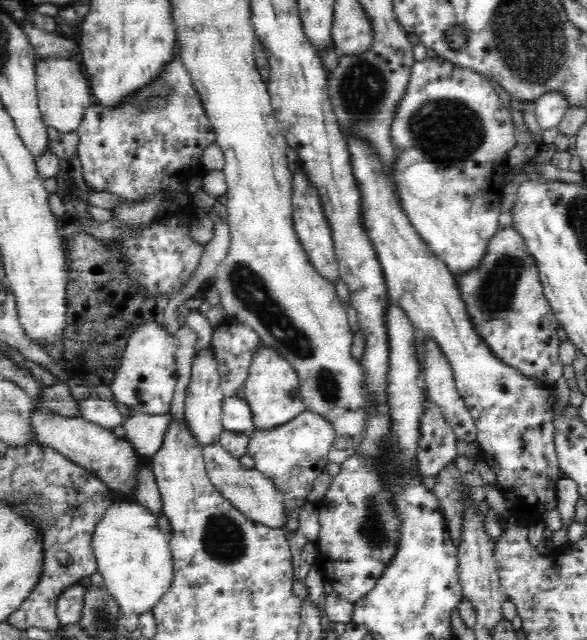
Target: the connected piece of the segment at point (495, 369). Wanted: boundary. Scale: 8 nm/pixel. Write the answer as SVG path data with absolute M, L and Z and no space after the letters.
M347 136L347 145L351 151L353 173L361 187L361 197L363 197L363 227L371 237L377 258L381 261L391 303L403 310L412 322L415 332L418 332L423 339L433 340L439 345L439 349L451 365L457 391L474 421L480 457L495 474L495 488L508 504L507 519L514 518L518 524L525 524L527 527L543 522L542 516L557 508L556 486L563 478L555 445L552 443L554 429L551 424L552 395L547 390L537 387L531 378L527 378L519 372L519 369L505 363L492 352L490 345L475 328L466 301L462 298L462 290L458 288L456 276L425 244L408 216L401 211L400 203L392 192L392 186L388 183L380 160L360 140L356 142Z

